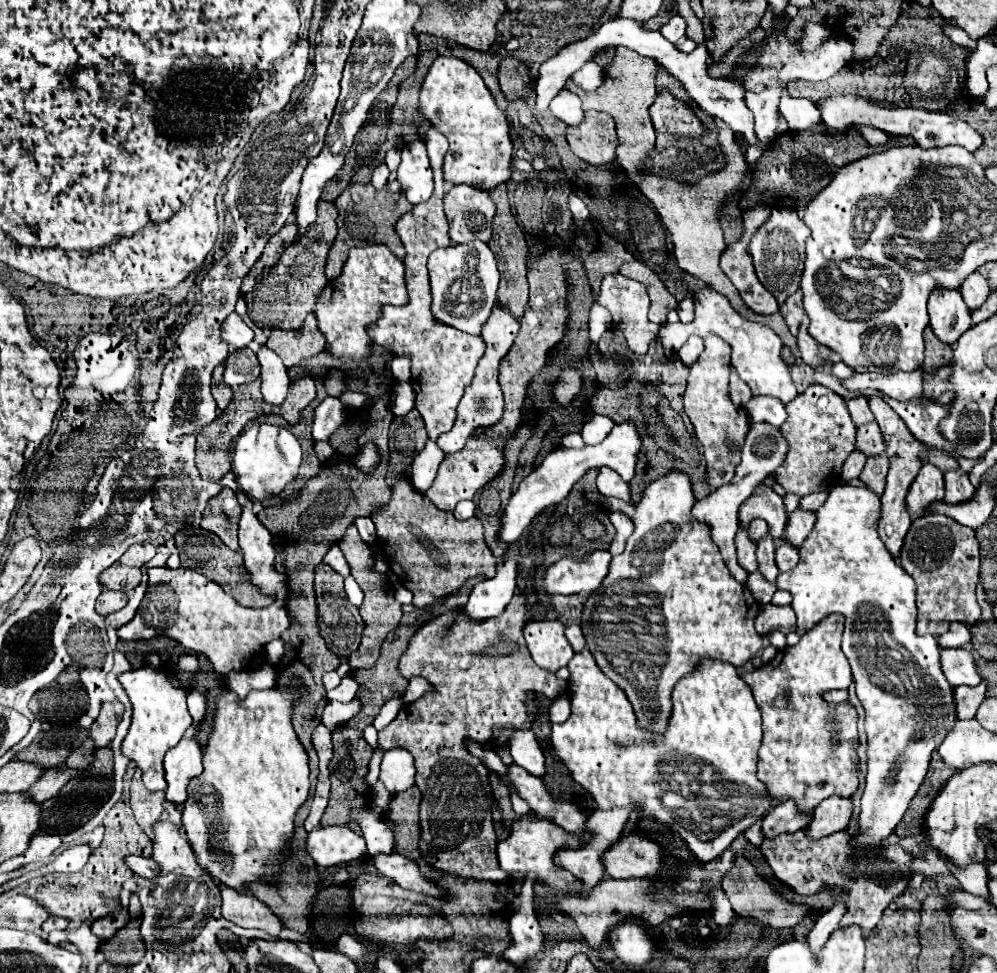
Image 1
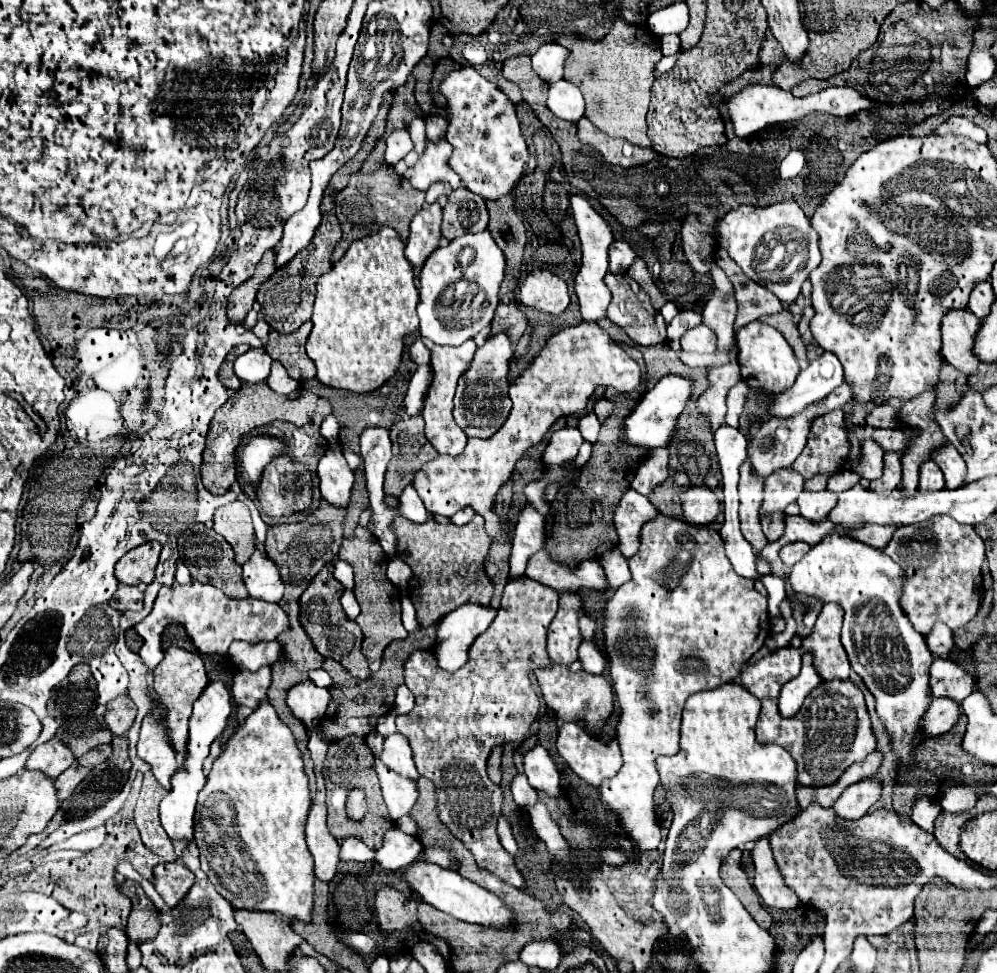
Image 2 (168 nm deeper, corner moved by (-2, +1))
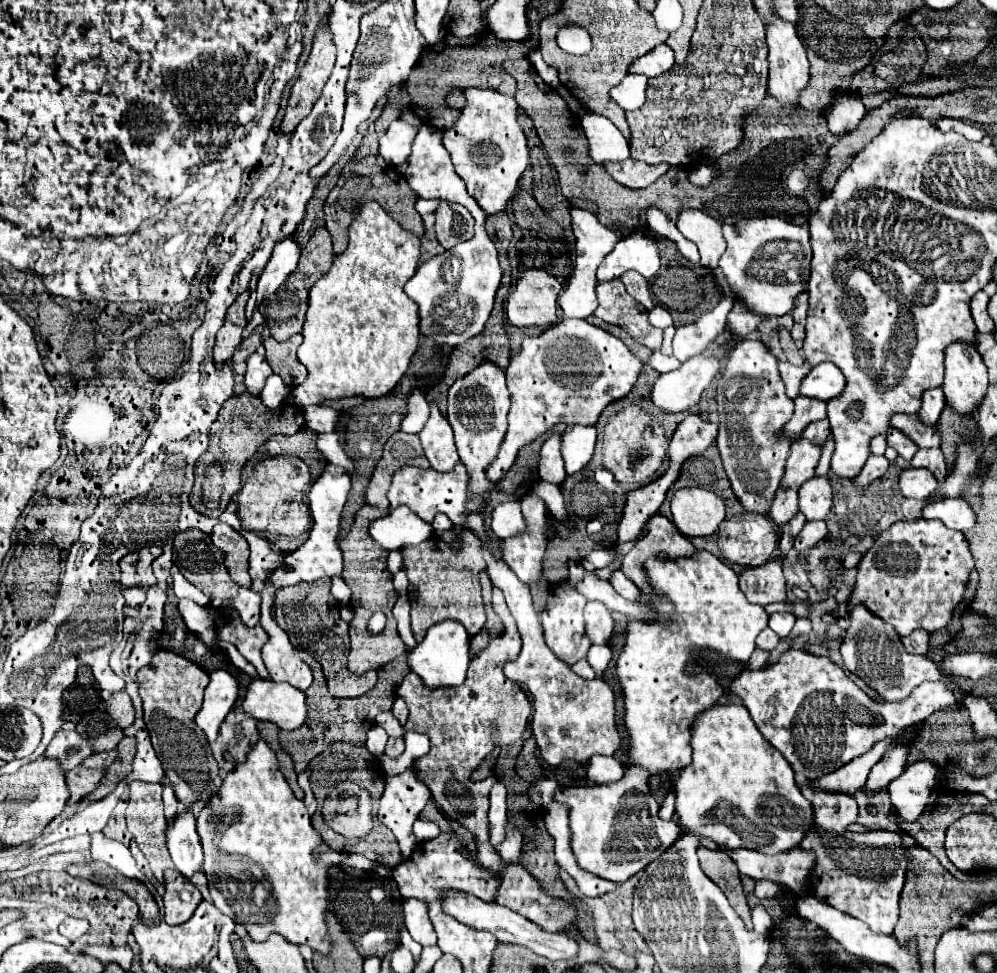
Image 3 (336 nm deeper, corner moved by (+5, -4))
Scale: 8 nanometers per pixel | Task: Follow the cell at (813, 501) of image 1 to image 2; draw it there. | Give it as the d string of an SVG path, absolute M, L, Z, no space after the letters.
M841 469L839 473L835 473L835 475L831 475L831 477L829 477L827 491L841 493L841 491L847 491L847 489L855 487L859 481L861 481L859 473L855 473L855 471L849 471L849 469Z

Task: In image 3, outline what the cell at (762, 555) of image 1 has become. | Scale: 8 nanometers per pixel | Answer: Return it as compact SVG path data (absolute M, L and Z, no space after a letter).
M778 490L774 500L772 500L772 508L768 512L768 516L774 520L774 524L778 528L782 528L784 524L788 524L788 520L792 516L796 516L798 510L798 490Z

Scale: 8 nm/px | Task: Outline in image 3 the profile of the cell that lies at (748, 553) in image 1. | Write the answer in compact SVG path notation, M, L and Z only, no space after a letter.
M744 340L730 352L716 390L720 412L716 442L724 470L744 510L760 514L770 508L790 452L790 442L780 438L780 428L792 418L794 400L786 396L776 360L760 340Z

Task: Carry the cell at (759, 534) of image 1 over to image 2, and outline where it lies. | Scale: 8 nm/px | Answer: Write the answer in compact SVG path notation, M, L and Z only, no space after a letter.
M783 467L775 471L775 475L767 477L765 501L761 505L761 513L779 511L795 503L803 485L805 485L805 479L797 471L793 471L793 467Z

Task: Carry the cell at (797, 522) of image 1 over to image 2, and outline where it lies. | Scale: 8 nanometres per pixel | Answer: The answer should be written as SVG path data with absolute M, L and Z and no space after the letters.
M803 491L803 493L799 495L797 503L799 503L801 515L803 515L805 519L823 521L823 519L827 519L827 515L831 513L831 509L835 507L837 495L835 495L835 493L829 493L829 491L819 491L819 493Z

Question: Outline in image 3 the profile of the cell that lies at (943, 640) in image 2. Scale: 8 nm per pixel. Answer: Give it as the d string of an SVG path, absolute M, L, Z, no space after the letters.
M916 630L916 632L912 632L910 636L902 638L904 648L906 648L910 654L924 654L924 656L926 656L928 650L930 650L928 640L930 640L930 632L924 632L924 630Z

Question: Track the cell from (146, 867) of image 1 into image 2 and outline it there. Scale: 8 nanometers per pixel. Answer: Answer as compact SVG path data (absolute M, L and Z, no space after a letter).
M177 861L161 863L153 871L155 871L155 881L153 881L155 889L171 909L185 899L185 895L195 883L195 875Z

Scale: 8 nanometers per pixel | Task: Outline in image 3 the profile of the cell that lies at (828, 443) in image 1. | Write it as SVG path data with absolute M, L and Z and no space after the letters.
M828 420L812 422L812 424L808 424L808 428L802 432L802 438L814 442L814 444L820 446L820 448L824 448L828 436L830 436L830 424L828 424Z

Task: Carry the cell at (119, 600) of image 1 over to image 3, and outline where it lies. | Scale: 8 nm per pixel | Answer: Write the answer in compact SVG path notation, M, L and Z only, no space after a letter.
M138 587L124 588L122 594L124 594L124 598L126 598L126 606L128 606L130 610L140 608L142 602L146 599L146 591Z

